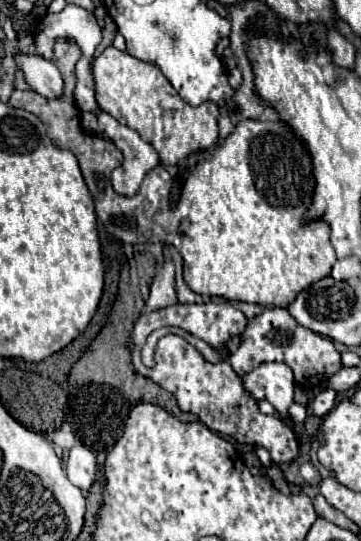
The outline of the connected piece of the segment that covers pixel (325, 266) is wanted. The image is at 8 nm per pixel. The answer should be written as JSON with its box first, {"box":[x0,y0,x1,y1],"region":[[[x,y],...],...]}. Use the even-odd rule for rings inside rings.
{"box":[153,119,335,307],"region":[[[243,119],[205,161],[195,165],[174,208],[167,197],[161,199],[161,209],[153,219],[153,243],[170,243],[181,251],[185,281],[199,295],[287,307],[299,291],[327,277],[335,263],[335,249],[329,241],[331,227],[323,219],[305,221],[313,191],[313,161],[301,137],[285,121]]]}

